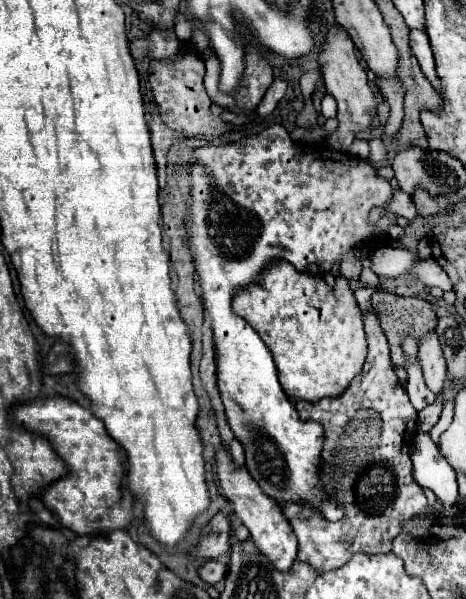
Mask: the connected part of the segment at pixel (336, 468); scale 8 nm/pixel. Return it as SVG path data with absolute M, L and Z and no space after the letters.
M374 308L368 310L364 326L366 326L366 338L368 338L368 356L364 360L360 374L350 382L344 394L338 398L320 400L316 404L304 402L304 400L296 402L296 410L300 412L302 418L316 418L314 406L328 406L328 420L322 420L326 430L326 440L322 450L322 460L324 460L322 478L328 490L346 508L346 516L338 522L324 520L322 514L310 506L288 504L284 508L284 514L290 520L294 534L298 538L298 558L312 564L312 568L316 568L320 574L340 568L358 552L364 552L364 554L390 552L392 540L400 534L400 524L426 510L426 496L424 496L424 490L418 488L416 480L412 478L412 460L410 460L410 442L414 442L414 436L418 432L416 428L418 412L410 404L406 390L398 386L398 378L390 366L390 346L380 328L378 314L374 312Z

